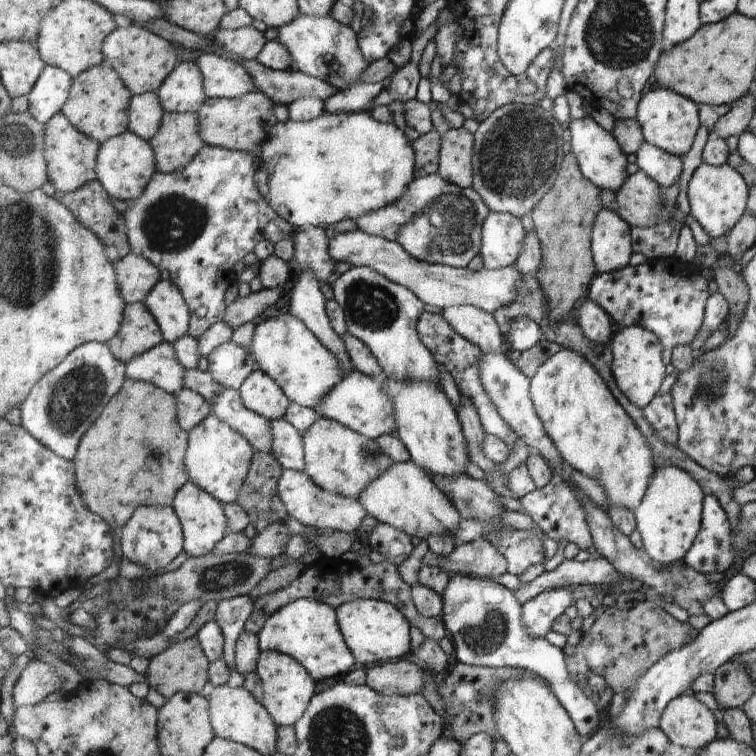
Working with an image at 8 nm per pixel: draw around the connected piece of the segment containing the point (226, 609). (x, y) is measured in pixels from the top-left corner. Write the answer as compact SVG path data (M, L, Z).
M240 595L224 599L218 603L215 621L223 631L223 659L231 672L235 670L235 646L240 633L253 609L253 600L249 595Z

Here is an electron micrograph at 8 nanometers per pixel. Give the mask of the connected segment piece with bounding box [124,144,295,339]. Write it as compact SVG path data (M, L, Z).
M204 145L202 151L186 169L180 172L156 172L144 192L132 202L127 218L128 238L132 252L143 255L159 270L168 270L169 280L182 291L191 311L190 335L199 339L212 324L224 318L224 292L232 284L234 264L242 260L260 240L276 244L294 232L295 228L279 215L262 196L254 182L257 161L251 152Z

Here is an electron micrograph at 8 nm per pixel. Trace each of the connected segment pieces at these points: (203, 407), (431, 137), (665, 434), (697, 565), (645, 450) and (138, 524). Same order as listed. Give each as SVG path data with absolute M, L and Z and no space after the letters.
M186 385L178 394L178 426L188 433L211 414L211 404Z
M432 129L413 141L417 160L415 164L416 177L429 175L438 170L441 138L438 131Z
M660 392L659 395L660 398L656 398L656 402L648 406L648 410L644 410L645 419L658 438L665 440L668 444L676 445L679 432L672 395L664 392Z
M708 495L704 501L703 528L684 555L684 562L697 573L726 572L734 562L734 534L727 511L719 500Z
M561 347L561 349L551 356L530 379L530 393L535 410L543 424L543 429L550 436L551 441L558 448L562 458L570 464L572 468L582 472L584 476L590 476L598 481L604 488L604 494L612 507L619 507L633 512L642 504L644 492L647 492L654 463L652 452L650 452L647 440L644 442L632 442L628 436L628 426L636 432L638 440L644 438L643 433L634 428L630 415L624 412L624 408L616 402L612 393L609 392L604 379L598 371L581 354Z
M172 506L139 507L140 510L136 510L136 518L132 518L132 522L128 522L128 526L124 525L119 530L122 557L144 567L144 570L158 572L160 568L166 568L183 550L185 538L182 523Z

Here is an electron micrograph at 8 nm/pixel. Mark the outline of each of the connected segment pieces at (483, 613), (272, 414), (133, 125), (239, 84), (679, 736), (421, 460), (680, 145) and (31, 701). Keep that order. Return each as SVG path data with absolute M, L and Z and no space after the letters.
M447 572L447 575L449 579L446 590L442 595L443 613L440 620L443 621L443 626L447 627L448 636L453 643L454 654L452 660L459 660L465 665L477 667L514 667L531 670L548 682L548 686L567 710L583 740L592 736L601 726L600 718L598 718L599 704L595 704L590 698L587 698L584 691L570 678L563 649L550 644L546 638L533 639L529 632L524 630L521 623L522 605L517 602L513 592L500 583L492 581L492 579L460 573Z
M254 369L239 391L243 403L265 419L282 418L290 408L291 399L284 394L279 383L260 369Z
M156 92L132 95L129 102L130 130L149 141L159 132L164 113Z
M204 52L196 62L203 73L207 98L240 98L257 90L248 70L233 58Z
M683 694L668 704L658 727L671 743L694 751L710 744L718 732L714 714L694 696Z
M354 370L344 376L338 386L332 389L320 402L320 406L316 406L314 410L316 410L318 417L334 419L371 439L377 439L384 435L397 436L408 449L412 462L423 467L429 474L436 474L439 477L457 477L466 474L466 468L470 464L469 454L466 454L466 450L464 450L467 438L464 436L463 428L460 428L459 415L438 384L416 383L412 379L384 377L377 379Z
M651 84L638 103L635 119L640 123L644 140L661 151L681 158L690 150L694 134L698 132L698 108L692 99L676 91Z
M38 659L29 660L21 670L13 688L14 707L30 706L41 703L44 698L62 686L62 676L48 662Z

